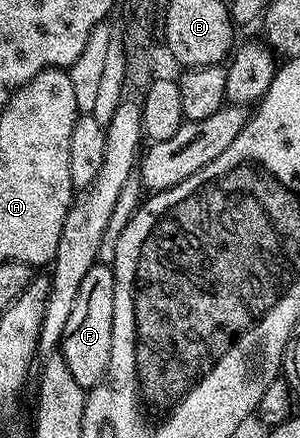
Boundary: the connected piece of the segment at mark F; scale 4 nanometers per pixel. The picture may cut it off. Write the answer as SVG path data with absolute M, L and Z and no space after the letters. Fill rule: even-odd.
M95 264L88 268L88 273L80 283L80 290L76 292L76 305L72 308L72 316L68 316L60 343L60 352L76 384L83 388L95 386L106 374L108 360L112 356L112 304L116 304L114 268Z

